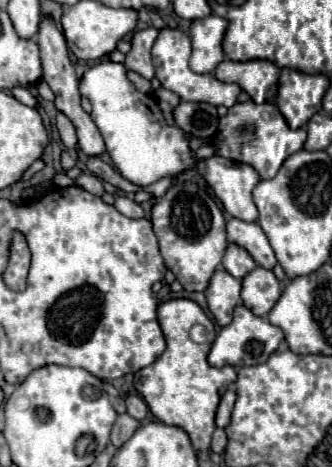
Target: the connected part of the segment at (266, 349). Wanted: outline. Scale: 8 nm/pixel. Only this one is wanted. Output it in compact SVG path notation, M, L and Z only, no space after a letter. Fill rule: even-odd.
M239 305L239 307L235 307L233 321L229 325L225 325L219 331L217 339L213 341L211 351L209 351L209 363L213 367L225 367L225 365L233 365L233 367L239 367L239 365L259 365L259 363L267 361L267 357L281 345L281 341L283 341L283 331L279 327L271 325L263 317L253 315L245 305Z

